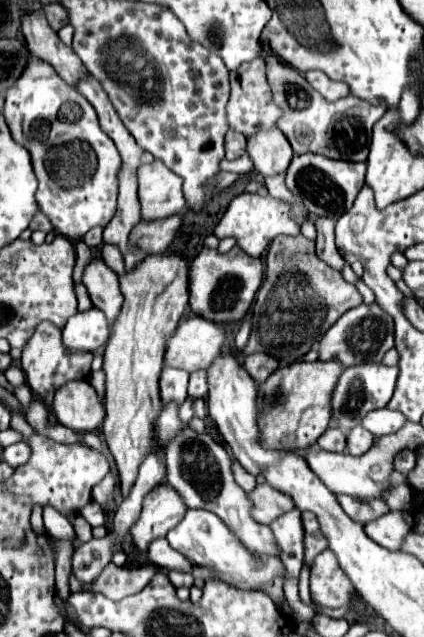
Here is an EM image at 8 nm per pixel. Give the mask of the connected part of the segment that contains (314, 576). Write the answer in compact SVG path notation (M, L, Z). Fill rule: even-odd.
M330 549L322 551L320 557L314 559L310 569L310 593L312 599L321 606L340 608L350 605L354 611L364 611L362 605L354 605L350 601L350 593L354 591L352 583L338 567L336 557Z

